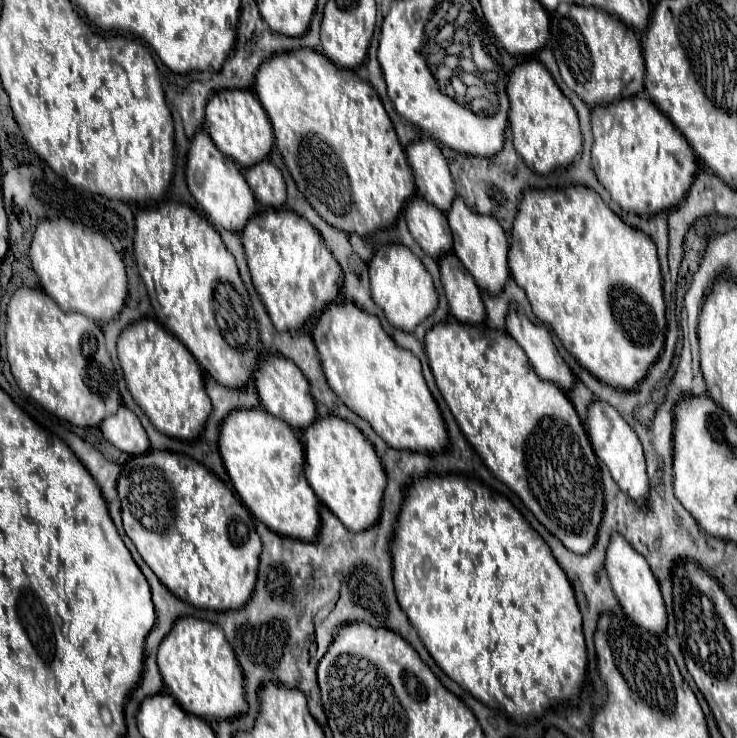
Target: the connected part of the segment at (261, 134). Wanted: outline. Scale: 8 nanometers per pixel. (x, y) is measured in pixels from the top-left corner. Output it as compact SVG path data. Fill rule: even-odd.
M218 91L208 99L206 105L206 121L204 131L212 137L214 145L230 157L240 167L256 165L258 161L266 159L274 145L274 133L266 111L262 109L260 101L250 91Z

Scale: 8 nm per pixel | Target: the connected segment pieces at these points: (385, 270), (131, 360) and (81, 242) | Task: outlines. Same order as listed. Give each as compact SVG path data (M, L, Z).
M384 245L370 261L372 299L384 311L390 325L400 331L414 331L438 307L438 293L434 281L422 261L404 245Z
M140 319L122 331L118 359L134 401L160 433L184 441L202 433L212 409L204 391L204 373L194 355L176 337L154 319Z
M42 219L34 231L30 259L44 291L60 305L60 309L108 323L124 307L128 297L126 269L104 235L68 219Z

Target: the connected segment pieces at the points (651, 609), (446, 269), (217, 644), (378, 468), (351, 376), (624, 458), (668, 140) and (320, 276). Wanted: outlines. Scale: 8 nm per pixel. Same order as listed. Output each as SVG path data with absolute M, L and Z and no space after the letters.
M618 533L612 535L608 551L606 551L606 571L608 571L610 585L620 601L626 617L630 617L638 627L642 627L654 635L660 635L666 629L666 605L664 605L664 599L660 593L658 581L652 575L646 559L636 549L632 549L628 545L628 541Z
M448 253L440 261L440 273L442 273L442 285L450 303L450 313L468 325L480 325L486 321L486 311L482 305L482 291L466 273L464 265L454 257L454 253Z
M180 617L158 647L158 667L170 695L176 697L186 713L194 713L202 719L232 719L246 713L248 703L242 669L216 623Z
M322 417L304 431L306 479L316 497L350 531L362 531L374 525L382 511L386 473L374 445L364 439L360 429L340 417Z
M332 303L316 321L312 329L312 339L322 359L322 367L332 391L362 419L366 419L372 429L394 449L408 449L418 453L442 453L448 445L448 433L440 409L428 391L422 377L420 361L406 349L398 347L392 337L382 329L378 317L368 315L354 303Z
M594 401L588 409L588 427L590 427L590 443L594 453L606 463L610 469L612 479L618 483L618 487L632 497L632 501L640 507L646 509L648 503L648 475L646 475L646 461L644 461L644 451L642 445L634 433L634 429L624 421L624 417L608 403L604 401Z
M628 97L592 109L592 169L610 197L636 215L658 215L674 209L690 189L698 169L696 153L670 119L648 99Z
M266 209L256 213L242 231L254 287L278 331L298 331L338 299L344 281L342 267L320 233L294 211Z

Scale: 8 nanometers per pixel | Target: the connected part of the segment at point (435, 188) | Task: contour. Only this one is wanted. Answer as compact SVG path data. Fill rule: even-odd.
M414 141L408 149L408 163L412 165L418 195L430 201L436 209L450 209L454 201L454 181L448 171L448 163L434 141Z

